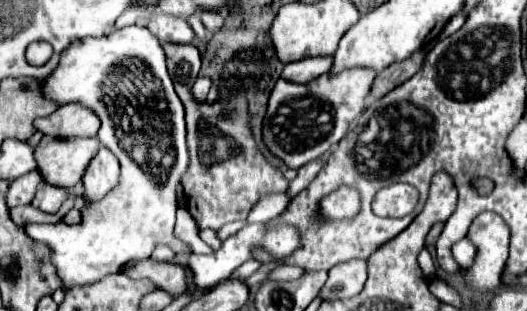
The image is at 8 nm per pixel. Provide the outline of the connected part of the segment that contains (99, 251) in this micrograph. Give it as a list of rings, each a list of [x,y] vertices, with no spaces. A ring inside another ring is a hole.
[[[127,26],[127,28],[115,30],[115,32],[111,32],[109,36],[103,36],[103,38],[77,40],[61,52],[61,60],[57,64],[57,70],[53,70],[53,74],[47,76],[43,82],[45,82],[45,86],[41,90],[45,90],[45,98],[53,98],[53,102],[57,102],[59,106],[69,104],[69,102],[77,102],[77,104],[93,110],[99,116],[101,128],[99,128],[97,136],[99,136],[101,144],[107,146],[121,162],[121,178],[119,178],[117,190],[109,192],[105,198],[101,198],[101,202],[87,202],[81,208],[81,222],[79,224],[57,222],[57,224],[27,224],[25,226],[25,232],[33,240],[39,240],[39,242],[51,246],[51,250],[53,250],[51,260],[57,266],[59,276],[67,284],[65,290],[69,290],[73,286],[97,282],[105,274],[119,272],[119,268],[123,268],[131,260],[149,258],[151,252],[159,244],[169,246],[175,254],[191,254],[189,244],[175,238],[175,234],[173,234],[175,210],[177,210],[175,188],[181,182],[181,178],[183,178],[183,174],[189,166],[189,152],[187,152],[187,144],[185,144],[185,110],[183,110],[179,96],[173,90],[169,74],[167,74],[165,52],[163,52],[159,40],[143,26]],[[125,58],[143,60],[151,68],[153,74],[149,74],[149,68],[143,62],[123,62]],[[133,118],[149,118],[149,120],[143,120],[145,128],[147,128],[147,124],[151,124],[151,128],[147,128],[149,132],[143,132],[143,130],[139,132],[139,128],[143,124],[133,126]],[[123,124],[131,126],[133,130],[129,132]],[[155,130],[159,132],[157,134],[157,146],[151,142],[151,136],[155,134]]]

